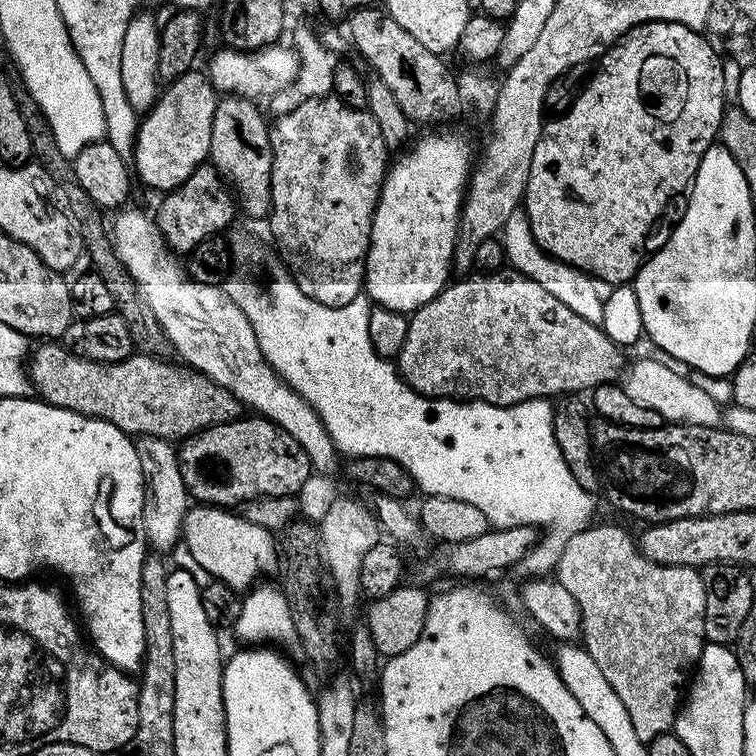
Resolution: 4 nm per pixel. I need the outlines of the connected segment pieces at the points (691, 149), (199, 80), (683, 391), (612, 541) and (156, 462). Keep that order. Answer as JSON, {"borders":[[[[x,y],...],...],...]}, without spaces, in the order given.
{"borders":[[[[651,20],[645,24],[634,26],[625,36],[621,36],[611,48],[599,57],[600,69],[591,73],[590,79],[585,83],[582,94],[568,108],[567,112],[559,113],[555,118],[549,119],[540,131],[538,142],[534,146],[534,158],[530,162],[530,174],[526,182],[526,190],[522,207],[528,215],[530,230],[533,238],[545,254],[556,260],[588,273],[593,280],[610,282],[619,286],[635,281],[640,265],[644,263],[644,239],[648,231],[656,224],[656,219],[664,212],[664,207],[691,185],[696,177],[698,166],[702,162],[702,154],[714,143],[717,143],[718,134],[721,135],[720,123],[724,117],[726,97],[724,95],[725,61],[716,53],[713,41],[707,35],[701,34],[697,29],[687,28],[678,22],[665,20]]],[[[193,70],[171,81],[163,89],[153,107],[143,115],[137,127],[132,159],[137,179],[139,176],[146,185],[162,190],[161,192],[169,192],[181,185],[186,178],[192,176],[193,170],[199,168],[209,157],[210,128],[213,125],[217,99],[218,94],[203,71]]],[[[640,360],[629,367],[622,377],[622,387],[638,406],[646,406],[646,410],[654,410],[665,422],[670,424],[689,424],[690,426],[706,426],[715,428],[721,423],[722,408],[704,388],[699,388],[692,380],[687,380],[680,372],[667,368],[660,360]]],[[[616,524],[594,526],[584,527],[565,542],[554,576],[570,590],[578,604],[582,647],[598,662],[599,669],[614,688],[614,694],[622,698],[622,706],[626,706],[626,714],[630,714],[638,738],[647,742],[663,732],[673,731],[686,685],[703,652],[706,643],[704,583],[697,569],[650,562],[626,529]]],[[[142,436],[135,441],[138,466],[142,466],[144,479],[144,501],[142,502],[142,522],[144,539],[152,544],[157,553],[168,554],[181,543],[184,519],[190,507],[190,497],[186,484],[182,482],[180,457],[171,443],[157,436]]]]}

